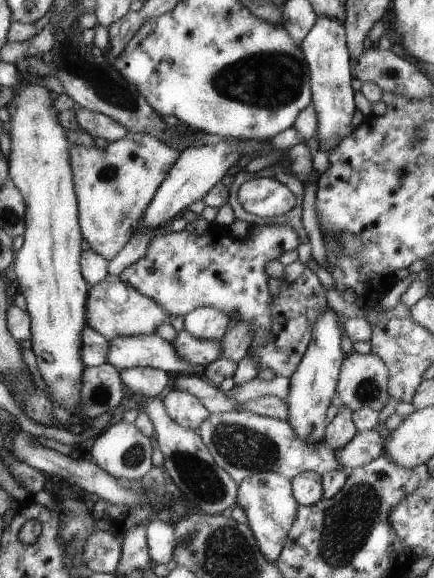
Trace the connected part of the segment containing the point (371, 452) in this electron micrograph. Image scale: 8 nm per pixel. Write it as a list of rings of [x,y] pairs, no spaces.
[[[375,428],[358,431],[343,448],[334,450],[334,454],[338,462],[351,471],[381,456],[383,447],[384,441]]]

